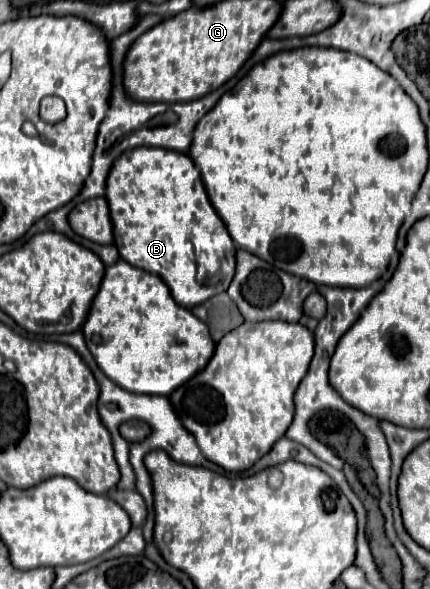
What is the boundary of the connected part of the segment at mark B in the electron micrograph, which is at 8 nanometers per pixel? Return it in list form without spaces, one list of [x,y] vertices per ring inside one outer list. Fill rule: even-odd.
[[[135,147],[121,153],[109,169],[105,199],[113,223],[113,245],[117,247],[119,257],[133,267],[159,275],[177,303],[191,309],[211,295],[227,291],[235,273],[235,245],[209,203],[197,167],[185,153],[161,147]]]

